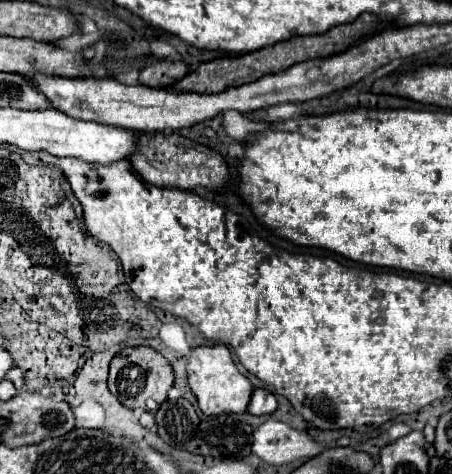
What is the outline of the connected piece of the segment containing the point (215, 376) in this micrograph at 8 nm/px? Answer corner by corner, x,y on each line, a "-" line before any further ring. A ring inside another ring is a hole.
225,344
193,348
189,356
189,364
187,364
187,376
189,376
191,390
199,400
199,408
207,416
215,416
223,412
235,412
235,414
249,412
253,416
269,416
277,410
277,398
271,392
261,390
261,388
253,392
253,384
249,382
247,376
243,376
235,368
231,352
227,350

